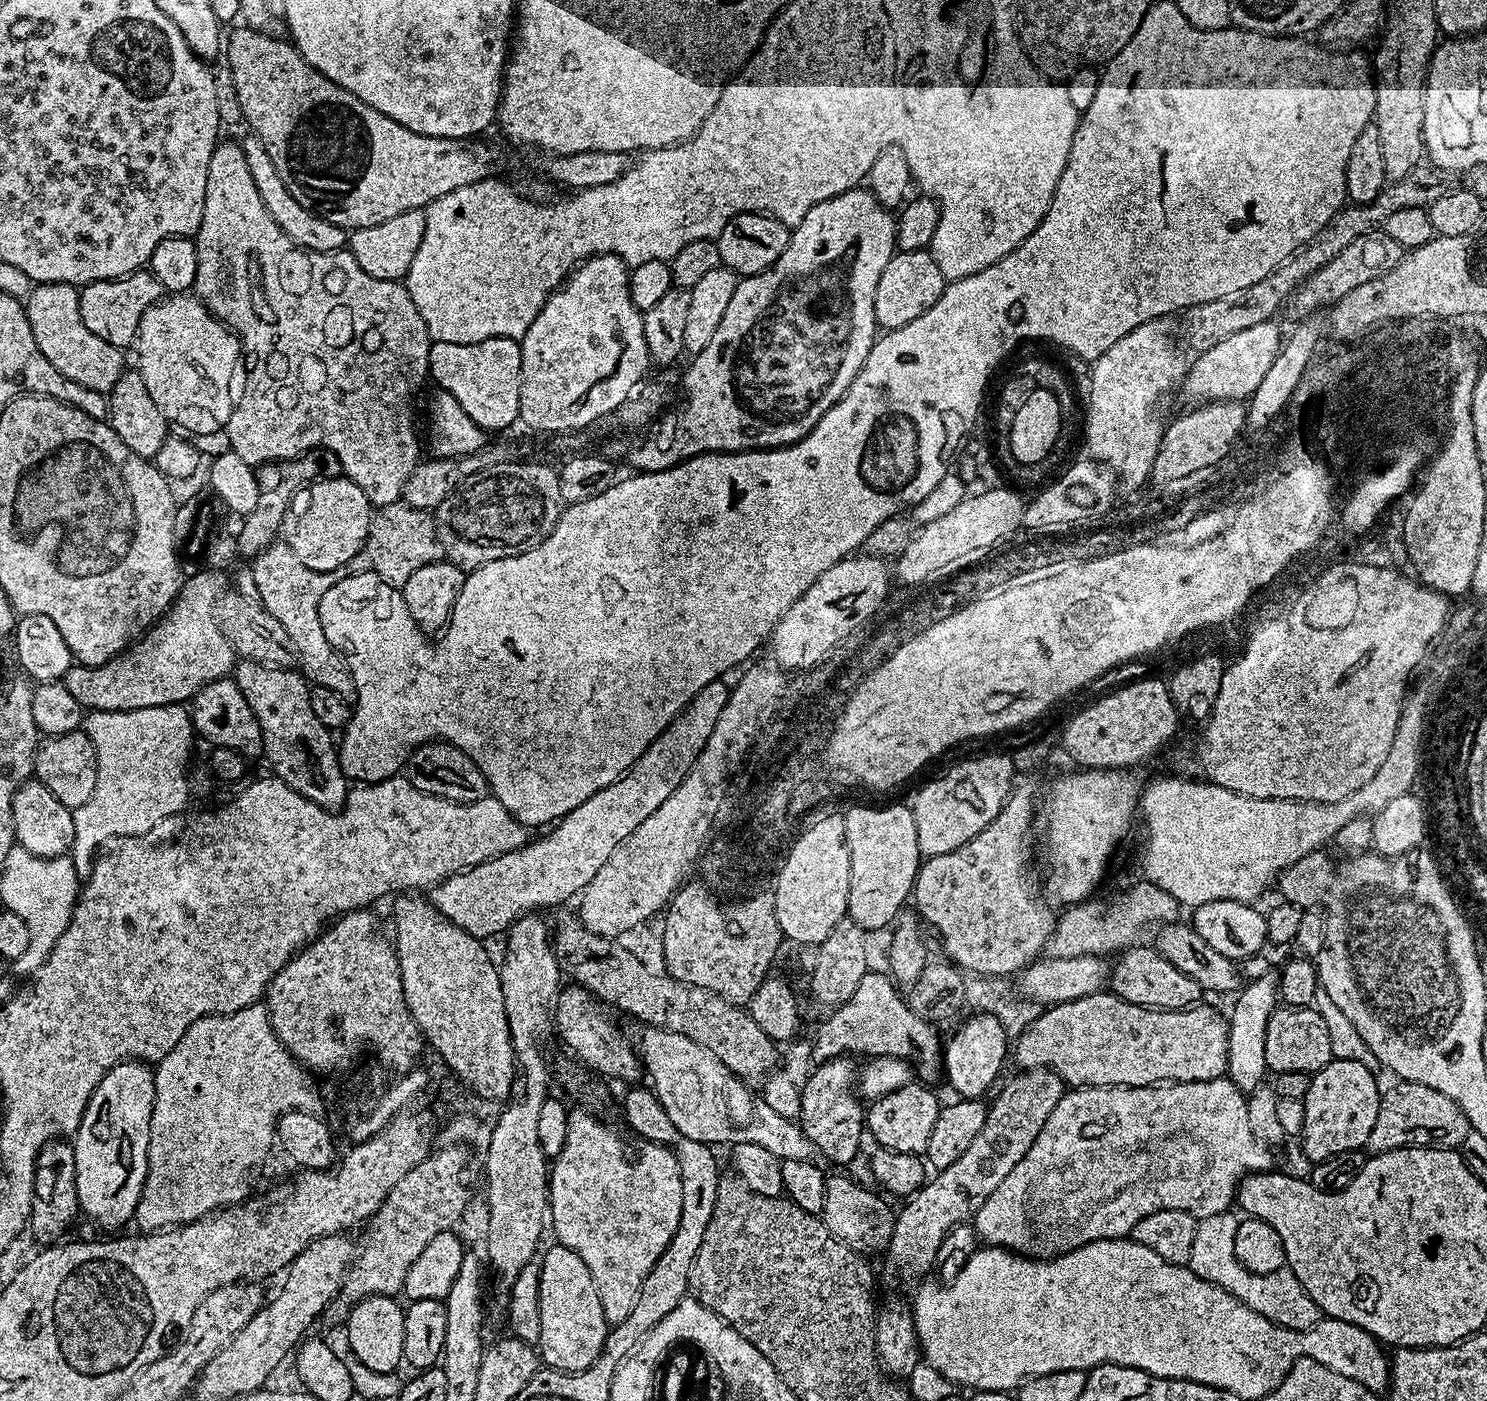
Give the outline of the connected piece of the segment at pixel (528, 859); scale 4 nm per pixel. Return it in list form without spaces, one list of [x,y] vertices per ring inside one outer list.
[[[723,679],[712,680],[707,684],[693,700],[668,723],[668,728],[643,754],[636,757],[636,761],[622,773],[610,786],[590,794],[586,802],[574,806],[565,816],[561,816],[558,823],[545,834],[541,840],[529,839],[518,850],[510,850],[506,854],[496,856],[492,860],[482,862],[478,866],[468,868],[464,872],[458,872],[448,876],[435,885],[430,892],[430,903],[433,908],[439,909],[441,915],[452,924],[464,928],[471,936],[485,938],[491,932],[503,933],[518,916],[533,913],[535,910],[544,910],[551,904],[564,904],[571,896],[579,897],[598,870],[606,864],[616,847],[624,839],[638,829],[646,818],[653,814],[654,810],[662,805],[670,794],[686,778],[688,772],[695,764],[695,760],[702,753],[710,738],[714,724],[718,721],[718,714],[726,706],[729,696],[729,685],[724,685]]]

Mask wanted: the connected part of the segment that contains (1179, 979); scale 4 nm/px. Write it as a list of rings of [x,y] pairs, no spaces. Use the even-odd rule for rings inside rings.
[[[1144,947],[1129,948],[1115,957],[1116,965],[1112,964],[1110,968],[1110,988],[1115,995],[1143,1008],[1164,1010],[1182,1010],[1201,1003],[1202,989],[1198,982],[1194,982],[1194,978],[1182,974],[1182,970],[1177,970],[1175,966],[1170,966],[1166,958],[1157,954],[1155,947]]]

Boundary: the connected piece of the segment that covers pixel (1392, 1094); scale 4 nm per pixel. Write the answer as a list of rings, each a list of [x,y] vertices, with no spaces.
[[[1396,1082],[1393,1088],[1385,1087],[1380,1097],[1378,1118],[1366,1145],[1369,1153],[1392,1152],[1395,1148],[1450,1148],[1463,1145],[1470,1125],[1466,1114],[1454,1098],[1448,1098],[1430,1086],[1411,1082]]]

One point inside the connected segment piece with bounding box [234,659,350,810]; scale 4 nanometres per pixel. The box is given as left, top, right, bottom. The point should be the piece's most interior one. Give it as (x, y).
(300, 749)

